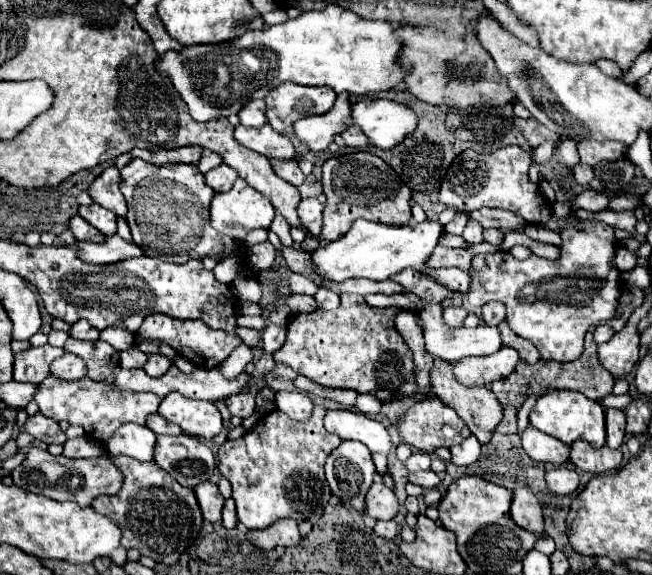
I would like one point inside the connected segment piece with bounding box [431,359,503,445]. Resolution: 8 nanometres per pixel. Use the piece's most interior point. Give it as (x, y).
(477, 406)

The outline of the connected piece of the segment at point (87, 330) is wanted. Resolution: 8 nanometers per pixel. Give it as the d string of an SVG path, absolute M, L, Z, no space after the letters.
M87 321L73 323L71 329L69 329L69 335L71 337L77 337L77 339L83 339L83 341L95 341L99 337L97 329L91 329L91 325Z

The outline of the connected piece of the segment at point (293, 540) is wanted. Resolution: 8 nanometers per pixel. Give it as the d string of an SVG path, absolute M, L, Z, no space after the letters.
M279 519L271 527L265 527L259 531L247 531L247 539L265 551L273 547L297 545L301 541L295 519Z

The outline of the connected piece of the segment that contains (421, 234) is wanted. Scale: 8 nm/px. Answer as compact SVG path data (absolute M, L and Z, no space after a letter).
M357 219L353 227L347 231L347 235L339 237L337 241L323 243L315 251L311 251L311 263L319 277L335 283L357 279L357 277L371 279L371 281L385 281L407 267L415 271L427 269L425 261L435 249L441 233L443 227L437 221L423 221L413 227L411 225L391 227L367 219Z

